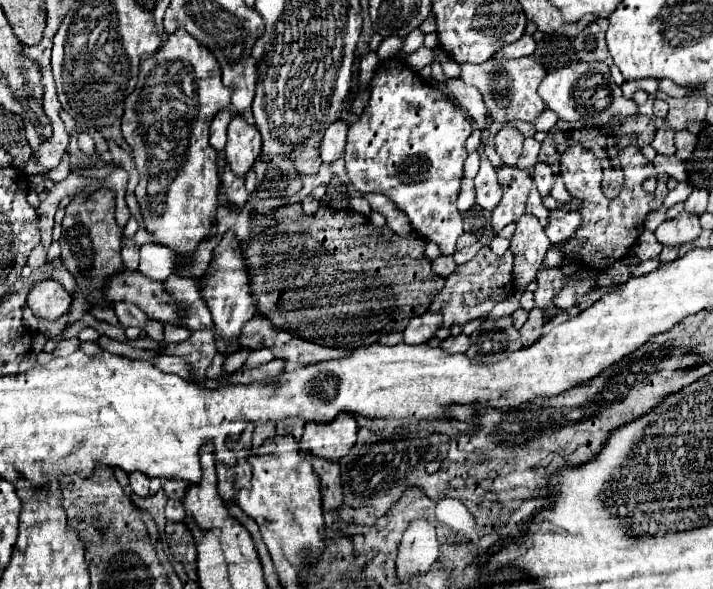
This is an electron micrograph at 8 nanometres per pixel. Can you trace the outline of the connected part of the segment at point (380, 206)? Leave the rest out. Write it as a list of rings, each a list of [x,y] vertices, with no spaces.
[[[364,194],[364,198],[370,202],[372,210],[380,212],[388,226],[396,232],[396,234],[402,234],[402,236],[408,236],[414,232],[414,228],[410,226],[410,220],[406,218],[406,214],[402,214],[402,210],[398,210],[394,206],[394,202],[390,202],[390,198],[384,198],[382,194]]]

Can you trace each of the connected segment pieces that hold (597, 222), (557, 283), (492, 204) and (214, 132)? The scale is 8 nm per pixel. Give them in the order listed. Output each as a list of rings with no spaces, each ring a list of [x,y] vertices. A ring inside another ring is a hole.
[[[624,148],[622,150],[622,168],[624,168],[624,176],[626,176],[626,184],[622,188],[622,192],[608,200],[602,192],[600,192],[600,180],[602,180],[602,166],[600,160],[592,154],[592,158],[586,160],[586,166],[578,170],[564,170],[562,172],[562,180],[564,186],[570,194],[574,194],[574,198],[578,198],[582,202],[580,206],[580,216],[584,220],[582,228],[578,230],[576,240],[566,242],[560,250],[564,254],[576,252],[578,256],[582,256],[582,266],[588,270],[604,270],[606,266],[612,266],[616,260],[620,260],[624,254],[628,254],[634,246],[634,242],[638,240],[638,236],[644,232],[644,218],[648,212],[660,208],[664,204],[664,198],[668,194],[666,188],[666,176],[658,176],[658,186],[654,192],[644,192],[642,184],[644,180],[652,174],[654,166],[642,156],[640,148]]]
[[[542,264],[538,274],[536,274],[536,282],[538,282],[538,290],[536,290],[536,306],[548,310],[548,314],[554,318],[560,314],[560,310],[552,304],[552,298],[556,296],[556,292],[562,288],[562,270],[560,266],[552,268]]]
[[[484,153],[481,155],[480,172],[474,178],[474,184],[476,184],[476,200],[480,202],[480,208],[492,212],[502,198],[502,188],[496,180],[494,166],[490,164],[490,160]]]
[[[230,108],[218,112],[210,124],[210,146],[220,152],[226,146],[226,128],[230,124],[230,118],[234,116],[234,112]]]

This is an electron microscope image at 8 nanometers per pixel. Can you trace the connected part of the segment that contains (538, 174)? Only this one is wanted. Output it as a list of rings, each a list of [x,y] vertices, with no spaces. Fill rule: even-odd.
[[[542,162],[536,164],[534,184],[536,184],[536,188],[538,188],[538,192],[540,192],[542,198],[550,196],[550,190],[552,190],[552,186],[554,186],[554,172],[552,172],[552,168],[546,166],[546,164],[542,164]]]

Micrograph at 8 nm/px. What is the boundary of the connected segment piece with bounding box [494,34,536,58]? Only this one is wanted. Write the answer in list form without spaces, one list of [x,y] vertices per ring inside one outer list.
[[[524,34],[518,42],[514,42],[512,46],[504,46],[504,50],[500,50],[498,54],[494,54],[494,58],[520,58],[520,56],[530,56],[536,48],[536,42],[532,36]]]

